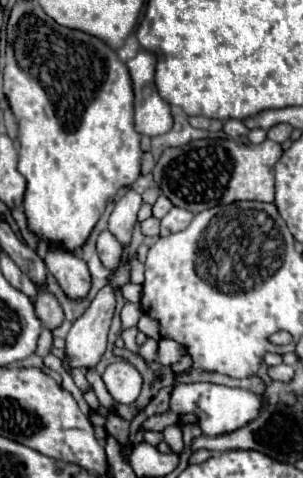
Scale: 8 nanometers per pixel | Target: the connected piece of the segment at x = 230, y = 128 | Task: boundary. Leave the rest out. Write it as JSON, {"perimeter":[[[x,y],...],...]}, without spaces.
{"perimeter":[[[226,120],[224,122],[224,132],[228,136],[242,136],[242,134],[248,134],[250,130],[244,126],[242,120]]]}

